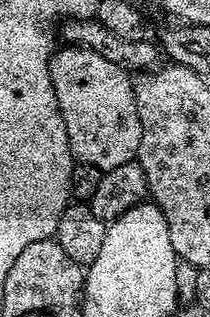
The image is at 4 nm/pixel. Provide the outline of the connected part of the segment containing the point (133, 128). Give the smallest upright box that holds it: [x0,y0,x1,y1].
[50,46,142,173]

